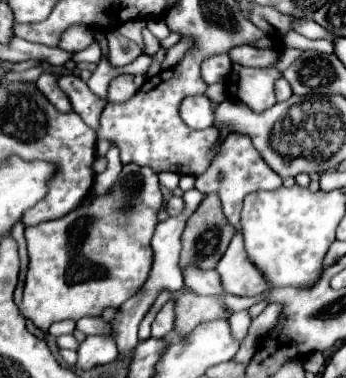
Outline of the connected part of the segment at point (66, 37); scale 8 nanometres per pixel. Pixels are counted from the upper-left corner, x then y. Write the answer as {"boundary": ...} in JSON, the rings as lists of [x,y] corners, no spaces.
{"boundary":[[[73,24],[61,34],[59,48],[67,50],[67,52],[79,52],[79,50],[87,48],[91,42],[93,42],[93,32],[87,30],[83,24]]]}

